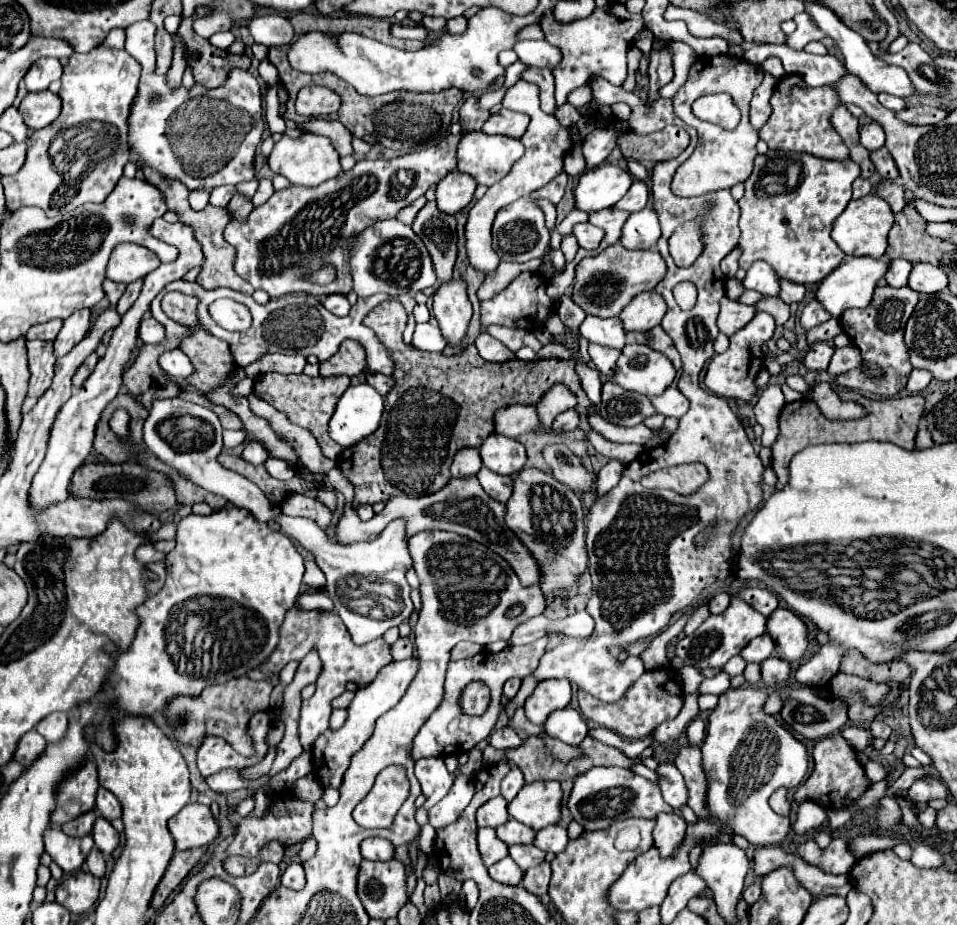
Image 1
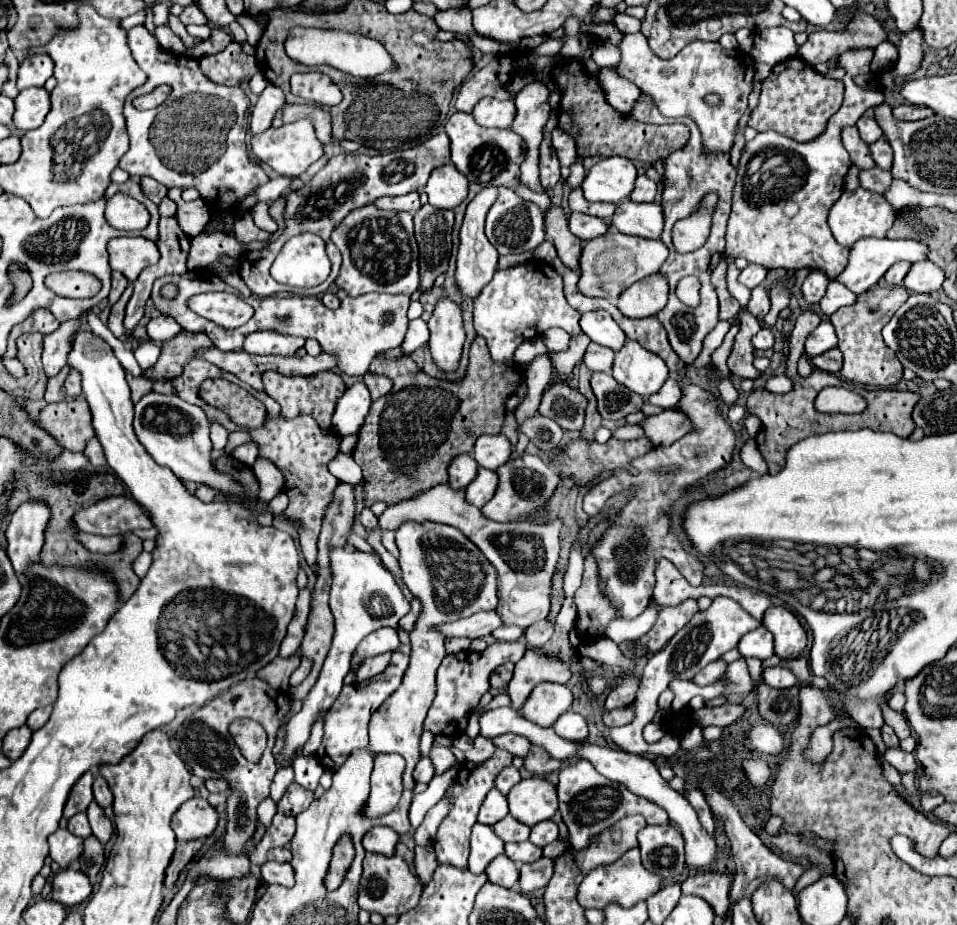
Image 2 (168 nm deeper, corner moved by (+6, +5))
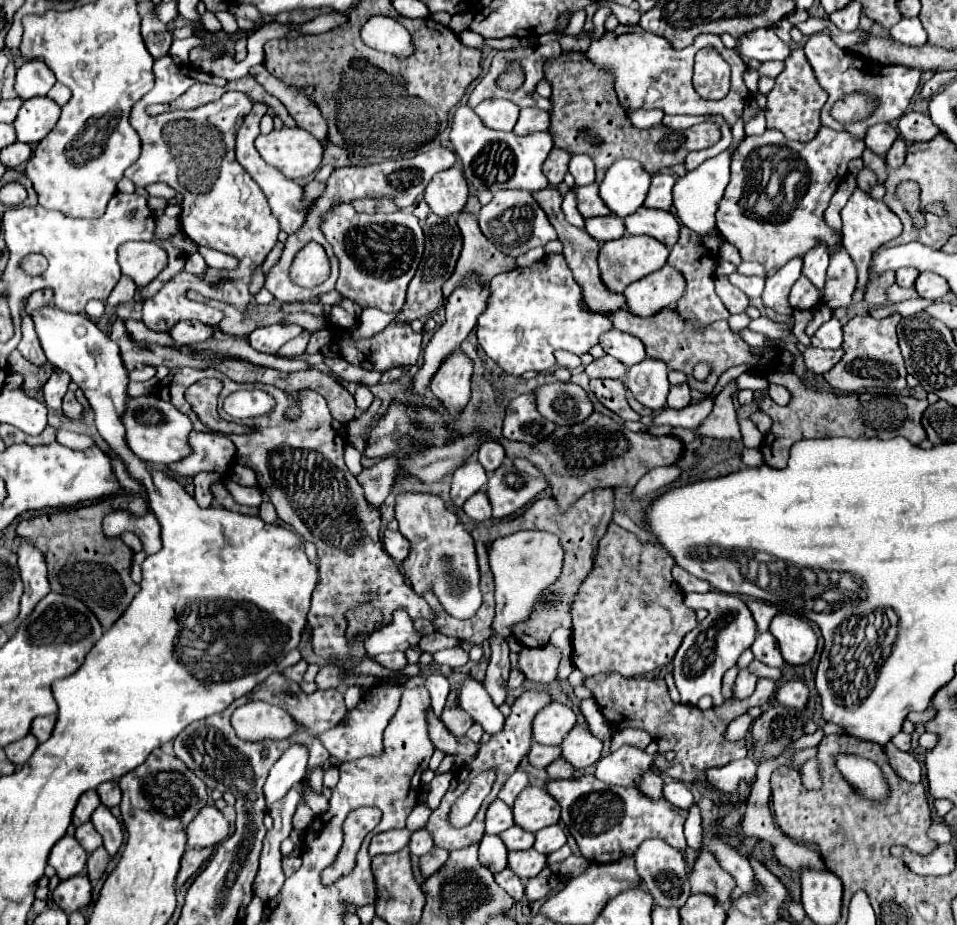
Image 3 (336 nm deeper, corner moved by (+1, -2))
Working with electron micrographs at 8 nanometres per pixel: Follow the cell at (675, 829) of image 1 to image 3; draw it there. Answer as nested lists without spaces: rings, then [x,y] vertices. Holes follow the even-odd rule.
[[[646,839],[638,847],[634,861],[636,861],[636,871],[640,879],[646,883],[646,889],[654,899],[654,905],[680,909],[686,903],[686,899],[690,897],[690,885],[688,885],[688,875],[686,875],[686,861],[680,851],[666,845],[664,841]]]

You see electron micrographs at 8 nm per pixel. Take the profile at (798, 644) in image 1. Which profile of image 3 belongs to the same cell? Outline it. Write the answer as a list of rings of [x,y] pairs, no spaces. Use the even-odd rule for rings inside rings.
[[[778,613],[770,623],[770,633],[776,637],[782,657],[790,665],[808,663],[816,653],[816,633],[806,621],[794,615]]]

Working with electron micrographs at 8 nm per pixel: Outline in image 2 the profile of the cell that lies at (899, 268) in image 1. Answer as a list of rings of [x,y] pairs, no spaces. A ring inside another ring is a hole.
[[[897,262],[897,264],[893,264],[893,266],[885,272],[885,282],[891,284],[891,286],[903,284],[903,278],[905,278],[905,274],[909,272],[909,266],[911,266],[911,262]]]

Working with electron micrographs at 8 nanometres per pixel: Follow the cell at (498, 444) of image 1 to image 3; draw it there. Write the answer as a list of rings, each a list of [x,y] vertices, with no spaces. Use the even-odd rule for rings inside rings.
[[[484,441],[478,449],[478,463],[486,469],[486,473],[492,473],[494,469],[498,469],[498,465],[502,465],[504,461],[504,449],[502,445],[494,443],[494,441]]]

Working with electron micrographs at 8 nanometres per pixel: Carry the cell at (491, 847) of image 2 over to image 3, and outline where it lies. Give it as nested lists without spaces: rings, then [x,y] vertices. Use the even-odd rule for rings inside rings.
[[[484,835],[480,841],[480,861],[492,873],[498,873],[506,867],[506,847],[498,835]]]

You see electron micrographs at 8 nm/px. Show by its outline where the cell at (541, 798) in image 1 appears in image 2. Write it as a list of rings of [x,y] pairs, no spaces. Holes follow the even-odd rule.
[[[541,776],[523,778],[507,794],[509,812],[527,826],[553,818],[557,812],[557,788]]]

